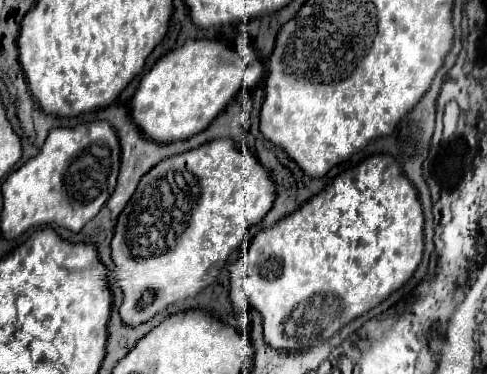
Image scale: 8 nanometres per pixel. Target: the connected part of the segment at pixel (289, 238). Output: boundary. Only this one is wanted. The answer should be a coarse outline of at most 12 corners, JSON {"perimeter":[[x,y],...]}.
{"perimeter":[[387,153],[255,235],[243,283],[273,349],[383,303],[423,257]]}

